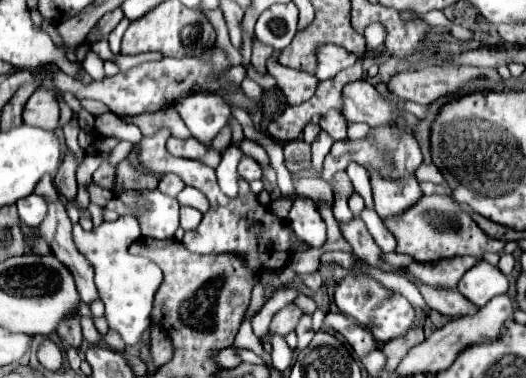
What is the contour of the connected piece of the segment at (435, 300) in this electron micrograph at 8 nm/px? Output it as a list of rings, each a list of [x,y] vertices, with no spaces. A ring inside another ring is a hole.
[[[417,284],[419,292],[423,294],[429,308],[437,310],[443,316],[461,318],[461,316],[473,316],[479,308],[465,300],[457,290],[455,292],[441,292],[439,288],[425,288],[425,284]]]

